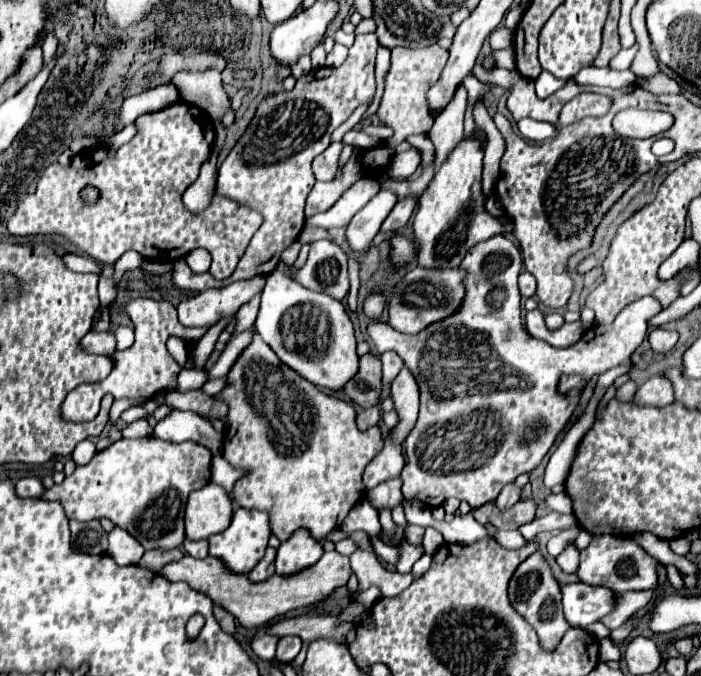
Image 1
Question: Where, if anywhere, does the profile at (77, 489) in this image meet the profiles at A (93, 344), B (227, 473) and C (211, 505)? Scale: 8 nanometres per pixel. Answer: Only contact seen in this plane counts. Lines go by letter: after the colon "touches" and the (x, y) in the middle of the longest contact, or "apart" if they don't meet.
A: apart
B: touches (210, 468)
C: touches (186, 504)

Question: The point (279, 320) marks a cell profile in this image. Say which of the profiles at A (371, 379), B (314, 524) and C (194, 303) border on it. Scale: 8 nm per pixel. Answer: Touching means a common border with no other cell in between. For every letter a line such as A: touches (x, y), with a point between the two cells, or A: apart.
A: touches (353, 375)
B: touches (284, 363)
C: touches (264, 284)

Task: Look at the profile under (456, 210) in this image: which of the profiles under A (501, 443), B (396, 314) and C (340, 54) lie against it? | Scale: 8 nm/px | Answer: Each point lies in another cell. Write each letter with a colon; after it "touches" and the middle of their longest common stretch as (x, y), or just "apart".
A: touches (477, 243)
B: touches (437, 267)
C: apart

